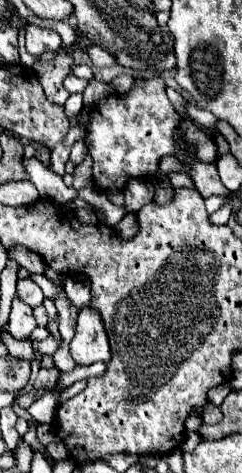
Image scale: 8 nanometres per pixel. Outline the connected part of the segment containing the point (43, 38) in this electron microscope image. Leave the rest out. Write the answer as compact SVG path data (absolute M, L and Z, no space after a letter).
M29 25L25 29L25 47L31 55L39 57L47 51L57 51L63 47L63 41L59 37L57 31L53 29L41 29L41 27L35 27L35 25Z

